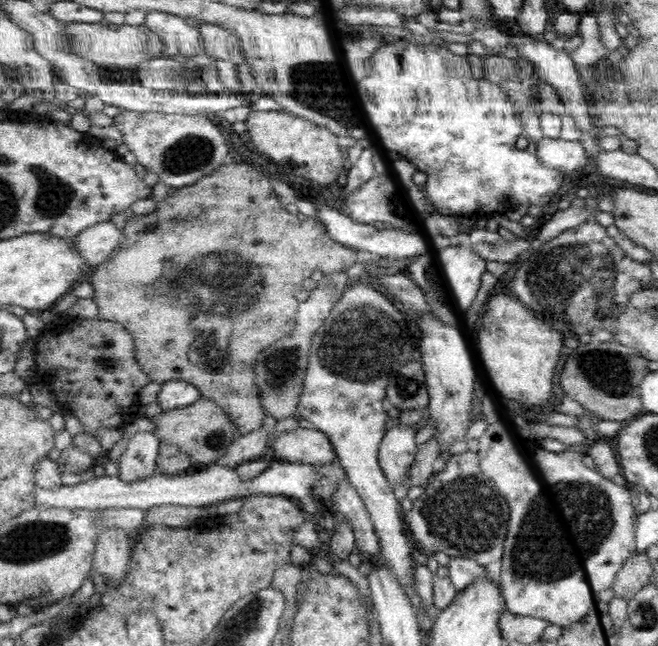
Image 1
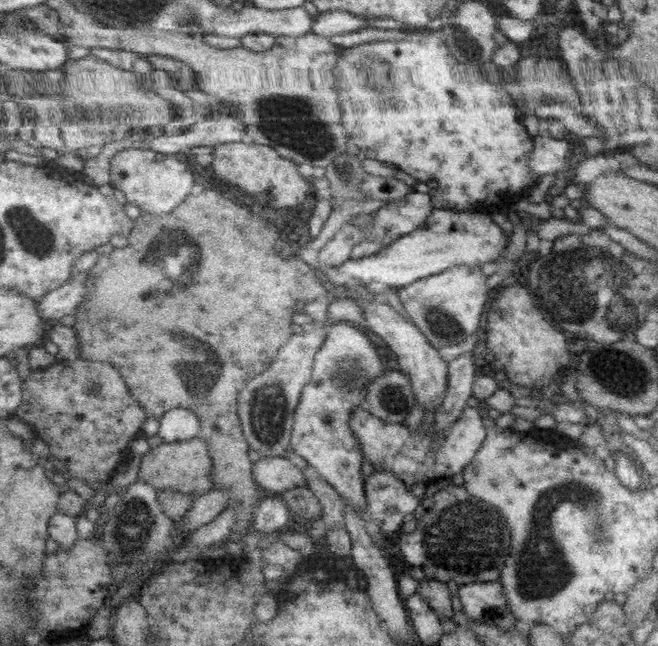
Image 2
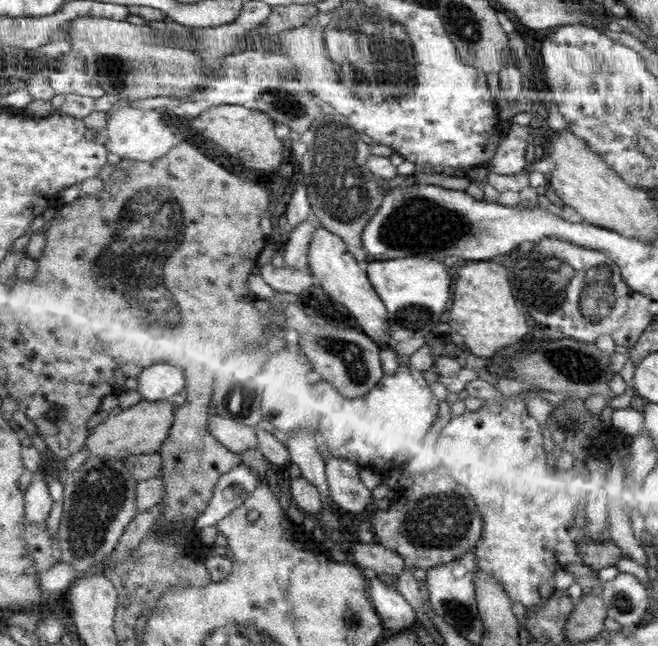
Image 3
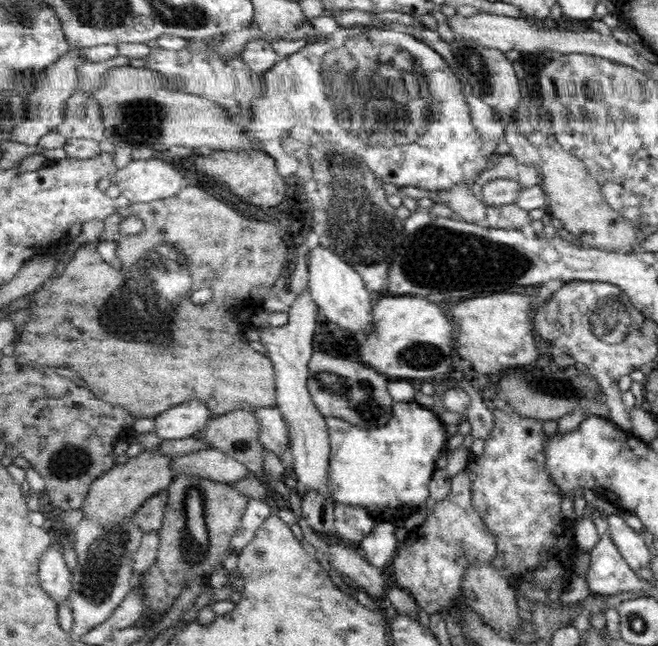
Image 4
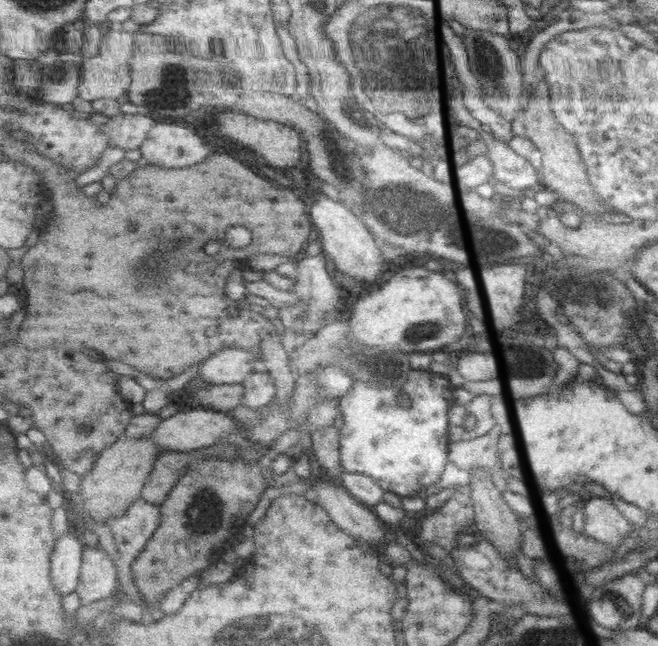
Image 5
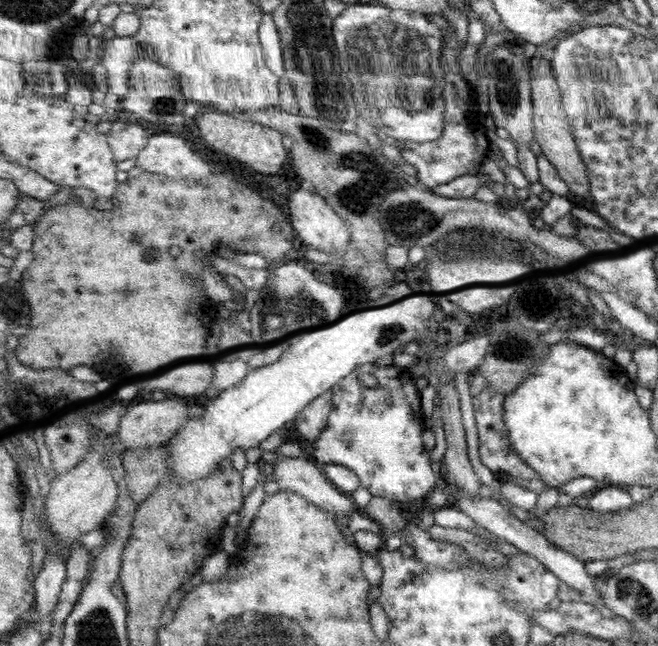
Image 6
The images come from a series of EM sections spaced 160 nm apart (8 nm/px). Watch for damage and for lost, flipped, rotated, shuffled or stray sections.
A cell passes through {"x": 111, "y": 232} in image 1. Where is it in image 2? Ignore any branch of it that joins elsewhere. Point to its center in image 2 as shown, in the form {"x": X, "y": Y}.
{"x": 65, "y": 301}

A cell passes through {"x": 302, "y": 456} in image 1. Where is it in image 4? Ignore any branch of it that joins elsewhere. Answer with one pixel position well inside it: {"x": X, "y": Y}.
{"x": 210, "y": 464}

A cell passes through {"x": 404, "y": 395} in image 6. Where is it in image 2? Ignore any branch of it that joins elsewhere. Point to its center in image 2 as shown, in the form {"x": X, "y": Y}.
{"x": 413, "y": 454}

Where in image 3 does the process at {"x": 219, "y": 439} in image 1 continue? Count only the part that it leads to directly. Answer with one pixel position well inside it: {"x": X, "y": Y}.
{"x": 142, "y": 430}

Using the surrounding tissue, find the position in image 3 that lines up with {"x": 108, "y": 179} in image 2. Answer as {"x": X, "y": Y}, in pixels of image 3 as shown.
{"x": 93, "y": 132}

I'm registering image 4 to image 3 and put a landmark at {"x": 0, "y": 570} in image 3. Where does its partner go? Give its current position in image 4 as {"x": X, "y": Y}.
{"x": 17, "y": 618}

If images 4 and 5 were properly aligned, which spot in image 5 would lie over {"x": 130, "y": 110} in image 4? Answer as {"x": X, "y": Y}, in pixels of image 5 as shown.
{"x": 155, "y": 74}

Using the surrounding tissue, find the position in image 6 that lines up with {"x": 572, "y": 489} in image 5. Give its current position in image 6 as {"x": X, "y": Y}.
{"x": 587, "y": 479}

